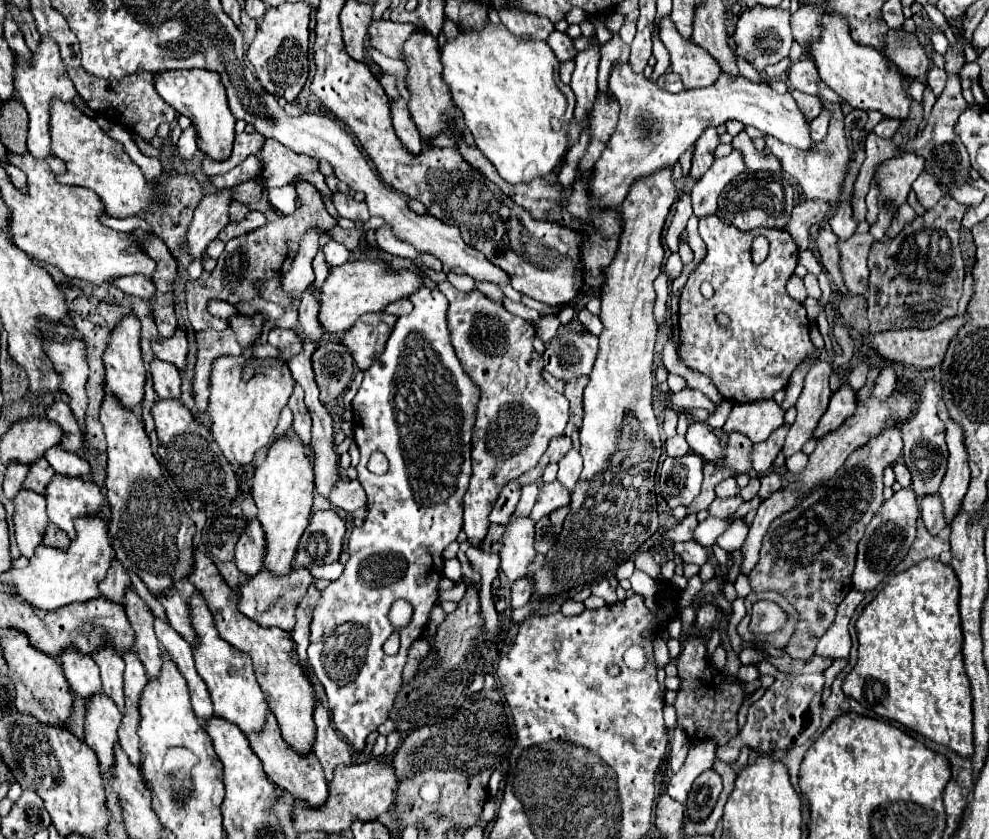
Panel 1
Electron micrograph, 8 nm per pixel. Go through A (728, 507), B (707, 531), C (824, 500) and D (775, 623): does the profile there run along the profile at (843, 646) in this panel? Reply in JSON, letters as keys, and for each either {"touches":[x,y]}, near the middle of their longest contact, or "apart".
{"A":"apart","B":"apart","C":{"touches":[831,622]},"D":"apart"}

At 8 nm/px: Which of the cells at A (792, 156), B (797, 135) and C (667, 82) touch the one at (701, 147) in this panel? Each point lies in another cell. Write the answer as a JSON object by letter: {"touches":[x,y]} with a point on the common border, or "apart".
{"A":"apart","B":{"touches":[703,132]},"C":"apart"}

